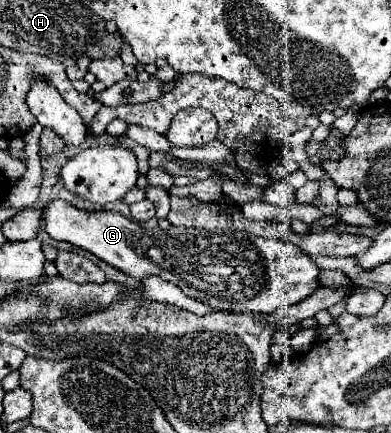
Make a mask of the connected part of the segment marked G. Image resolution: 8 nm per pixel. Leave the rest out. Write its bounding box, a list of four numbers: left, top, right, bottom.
[44,199,318,313]

